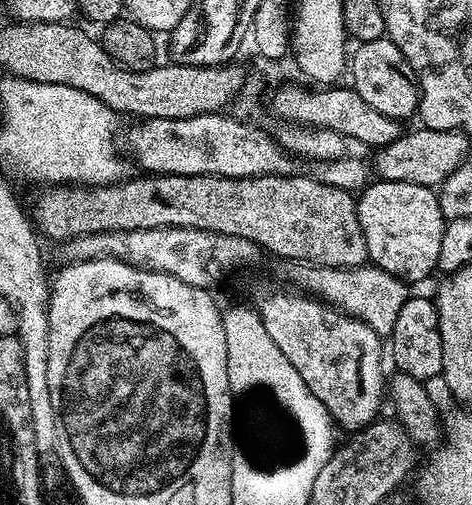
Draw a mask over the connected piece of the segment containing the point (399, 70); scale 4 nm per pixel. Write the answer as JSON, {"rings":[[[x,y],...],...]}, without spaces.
{"rings":[[[384,36],[381,39],[362,41],[356,48],[358,49],[354,56],[352,53],[349,62],[349,76],[351,72],[353,78],[351,86],[355,92],[361,95],[367,105],[385,114],[386,117],[403,122],[406,121],[405,118],[413,116],[418,111],[419,105],[418,83],[406,72],[403,55],[396,44]]]}

